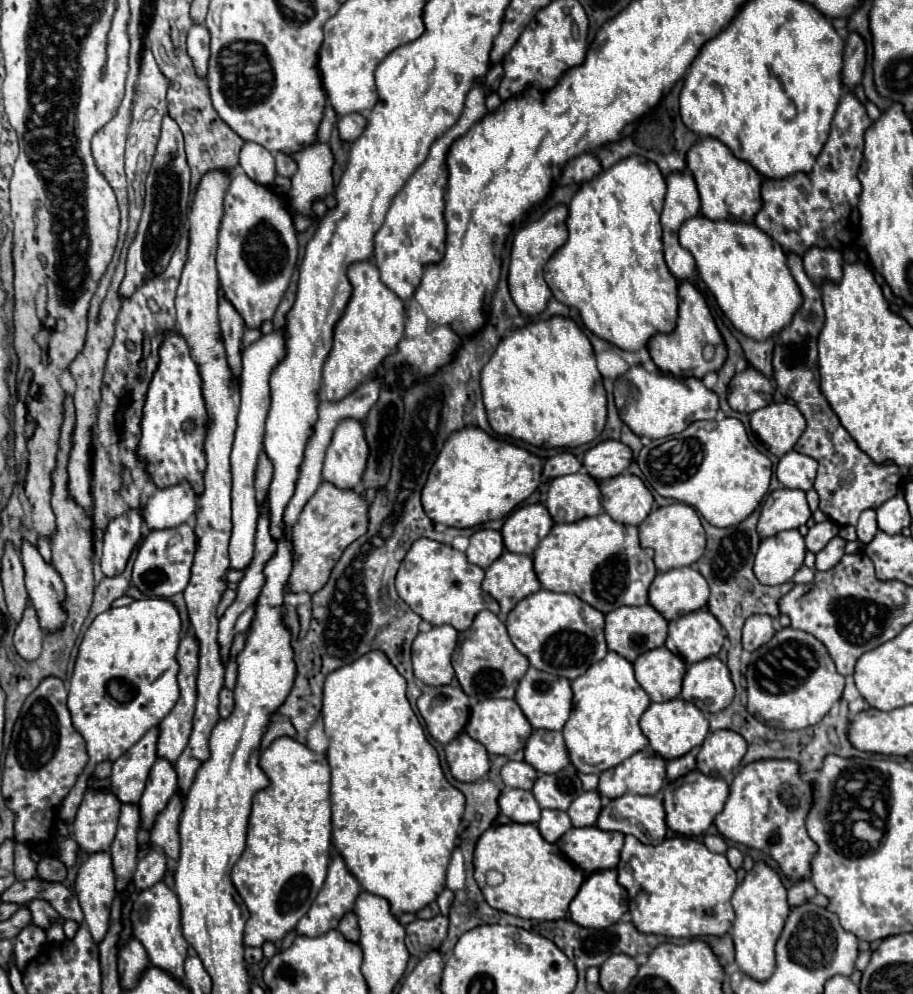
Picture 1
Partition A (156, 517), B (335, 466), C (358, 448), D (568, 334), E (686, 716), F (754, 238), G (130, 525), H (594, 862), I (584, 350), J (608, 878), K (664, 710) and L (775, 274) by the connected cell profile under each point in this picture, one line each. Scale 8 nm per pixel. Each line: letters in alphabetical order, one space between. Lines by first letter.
A
B C
D I
E K
F L
G
H
J

